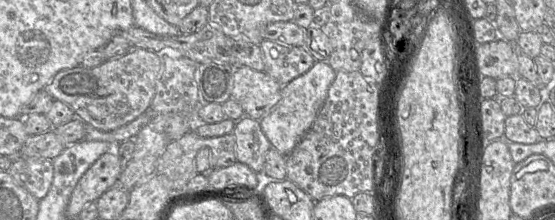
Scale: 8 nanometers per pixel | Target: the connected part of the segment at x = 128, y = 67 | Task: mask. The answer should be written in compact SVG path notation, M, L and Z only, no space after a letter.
M147 49L129 53L86 68L76 66L58 72L43 88L54 100L67 104L77 118L100 131L118 129L146 113L163 72L163 57Z

